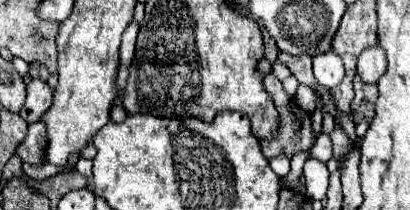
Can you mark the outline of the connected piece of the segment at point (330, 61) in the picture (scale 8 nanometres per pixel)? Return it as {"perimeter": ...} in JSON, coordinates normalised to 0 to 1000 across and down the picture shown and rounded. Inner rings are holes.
{"perimeter":[[[795,243],[766,271],[766,357],[785,414],[820,414],[839,367],[834,281],[815,243]]]}

